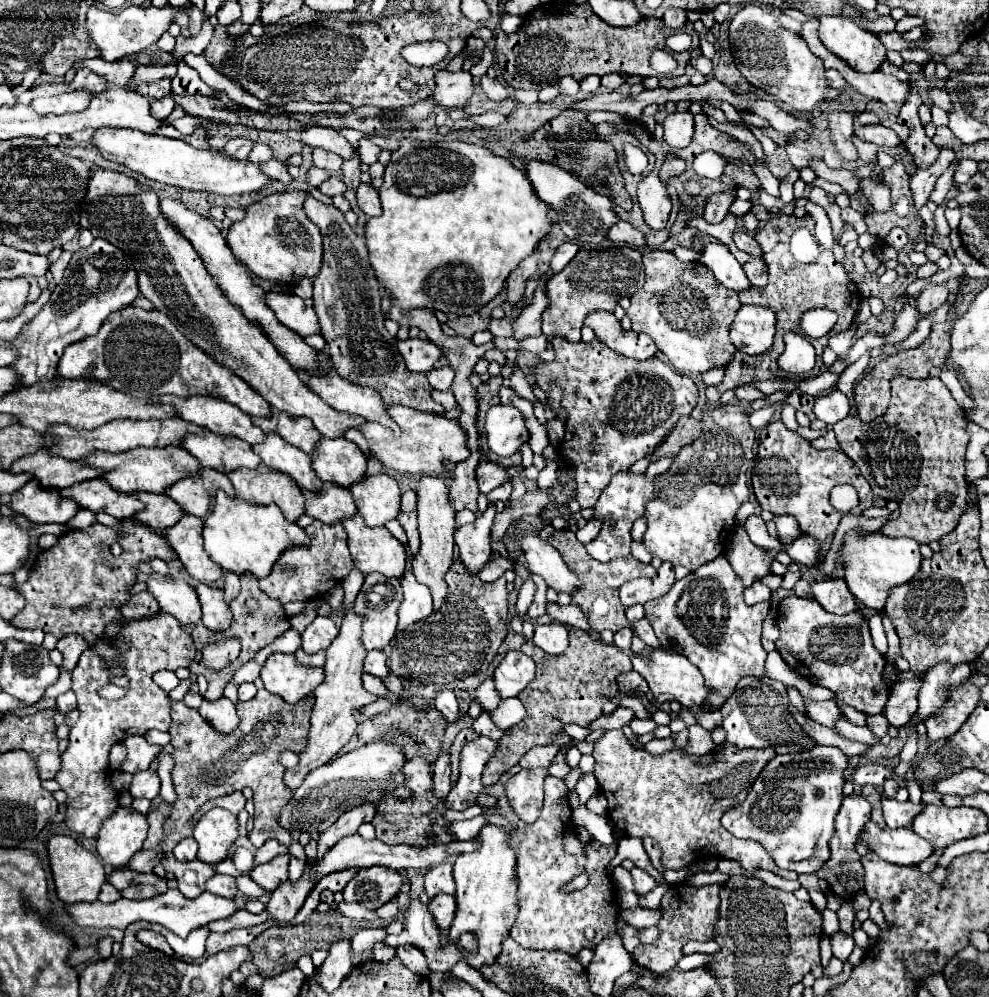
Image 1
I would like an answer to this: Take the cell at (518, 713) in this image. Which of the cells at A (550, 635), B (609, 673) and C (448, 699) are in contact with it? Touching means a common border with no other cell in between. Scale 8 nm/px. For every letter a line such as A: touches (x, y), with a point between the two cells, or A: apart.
A: apart
B: touches (523, 718)
C: apart

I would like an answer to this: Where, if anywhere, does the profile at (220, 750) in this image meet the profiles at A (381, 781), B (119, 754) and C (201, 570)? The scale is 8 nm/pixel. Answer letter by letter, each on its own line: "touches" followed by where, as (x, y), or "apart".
A: touches (279, 815)
B: apart
C: apart

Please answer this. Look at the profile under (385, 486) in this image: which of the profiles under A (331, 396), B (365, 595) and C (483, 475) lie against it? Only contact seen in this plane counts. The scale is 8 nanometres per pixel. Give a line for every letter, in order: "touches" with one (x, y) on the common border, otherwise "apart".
A: apart
B: apart
C: apart

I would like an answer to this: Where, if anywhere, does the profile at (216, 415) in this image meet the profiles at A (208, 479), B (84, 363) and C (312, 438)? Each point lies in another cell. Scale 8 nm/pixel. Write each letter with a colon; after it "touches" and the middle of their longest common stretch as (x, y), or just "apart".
A: apart
B: touches (209, 397)
C: touches (258, 426)

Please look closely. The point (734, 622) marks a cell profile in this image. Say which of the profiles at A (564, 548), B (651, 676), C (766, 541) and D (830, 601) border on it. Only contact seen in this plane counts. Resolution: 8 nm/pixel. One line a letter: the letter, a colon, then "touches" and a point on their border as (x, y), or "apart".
A: touches (653, 631)
B: touches (692, 664)
C: apart
D: apart

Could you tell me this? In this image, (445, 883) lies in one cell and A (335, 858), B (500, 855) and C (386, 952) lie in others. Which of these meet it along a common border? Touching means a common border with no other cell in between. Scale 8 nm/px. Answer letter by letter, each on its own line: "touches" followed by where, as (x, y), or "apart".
A: touches (434, 865)
B: touches (453, 880)
C: apart

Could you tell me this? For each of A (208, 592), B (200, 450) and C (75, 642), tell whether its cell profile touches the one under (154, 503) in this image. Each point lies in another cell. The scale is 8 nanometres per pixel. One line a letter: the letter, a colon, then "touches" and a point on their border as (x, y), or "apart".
A: apart
B: apart
C: apart

